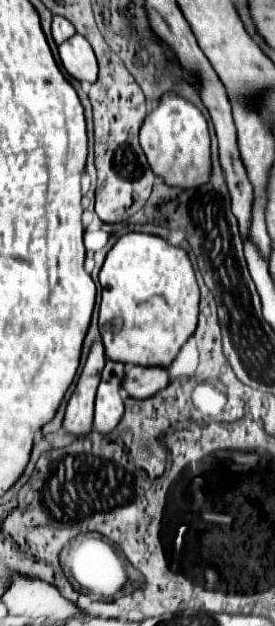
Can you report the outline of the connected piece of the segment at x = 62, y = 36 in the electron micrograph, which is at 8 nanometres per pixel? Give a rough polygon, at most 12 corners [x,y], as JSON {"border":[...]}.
{"border":[[54,16],[52,36],[56,44],[76,34],[66,18]]}

